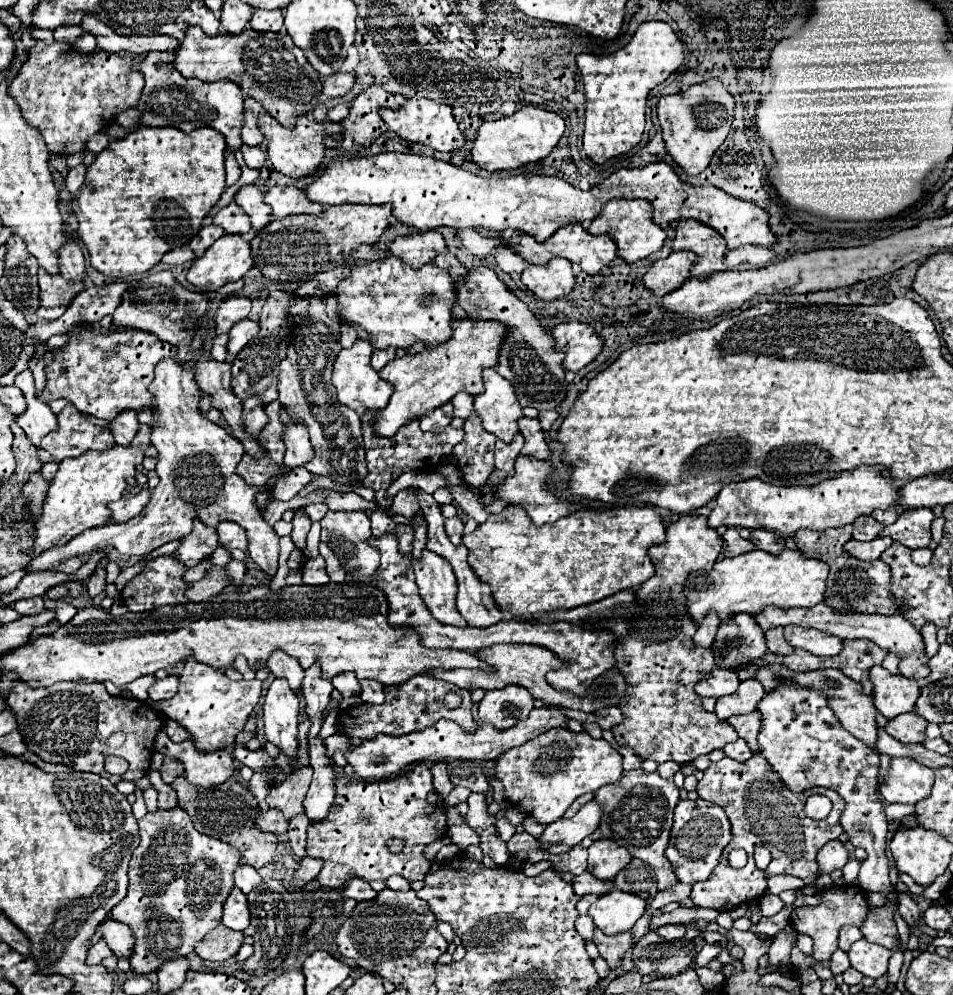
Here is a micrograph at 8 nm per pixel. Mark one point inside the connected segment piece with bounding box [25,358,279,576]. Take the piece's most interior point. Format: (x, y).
(196, 463)

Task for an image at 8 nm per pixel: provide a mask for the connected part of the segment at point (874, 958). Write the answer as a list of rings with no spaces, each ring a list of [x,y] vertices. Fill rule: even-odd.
[[[865,938],[857,940],[849,950],[851,966],[869,978],[879,978],[887,972],[889,956],[891,956],[891,950],[883,948],[881,944],[871,944]]]

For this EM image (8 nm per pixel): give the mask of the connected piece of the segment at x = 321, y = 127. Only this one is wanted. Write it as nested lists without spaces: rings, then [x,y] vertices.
[[[261,114],[259,116],[259,130],[265,136],[265,146],[267,146],[267,156],[273,164],[275,170],[279,170],[281,174],[287,174],[291,178],[301,178],[307,174],[313,174],[317,170],[317,166],[323,160],[323,136],[325,134],[335,134],[335,132],[343,132],[339,122],[331,122],[331,120],[323,120],[317,122],[305,114],[297,116],[297,122],[293,128],[285,128],[281,126],[271,114]]]

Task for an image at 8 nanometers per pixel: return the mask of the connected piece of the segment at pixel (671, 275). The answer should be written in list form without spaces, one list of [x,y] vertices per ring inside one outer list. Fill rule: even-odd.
[[[671,252],[665,260],[657,260],[649,268],[649,272],[643,276],[643,282],[655,296],[663,298],[689,278],[689,270],[695,260],[697,256],[693,252]]]

